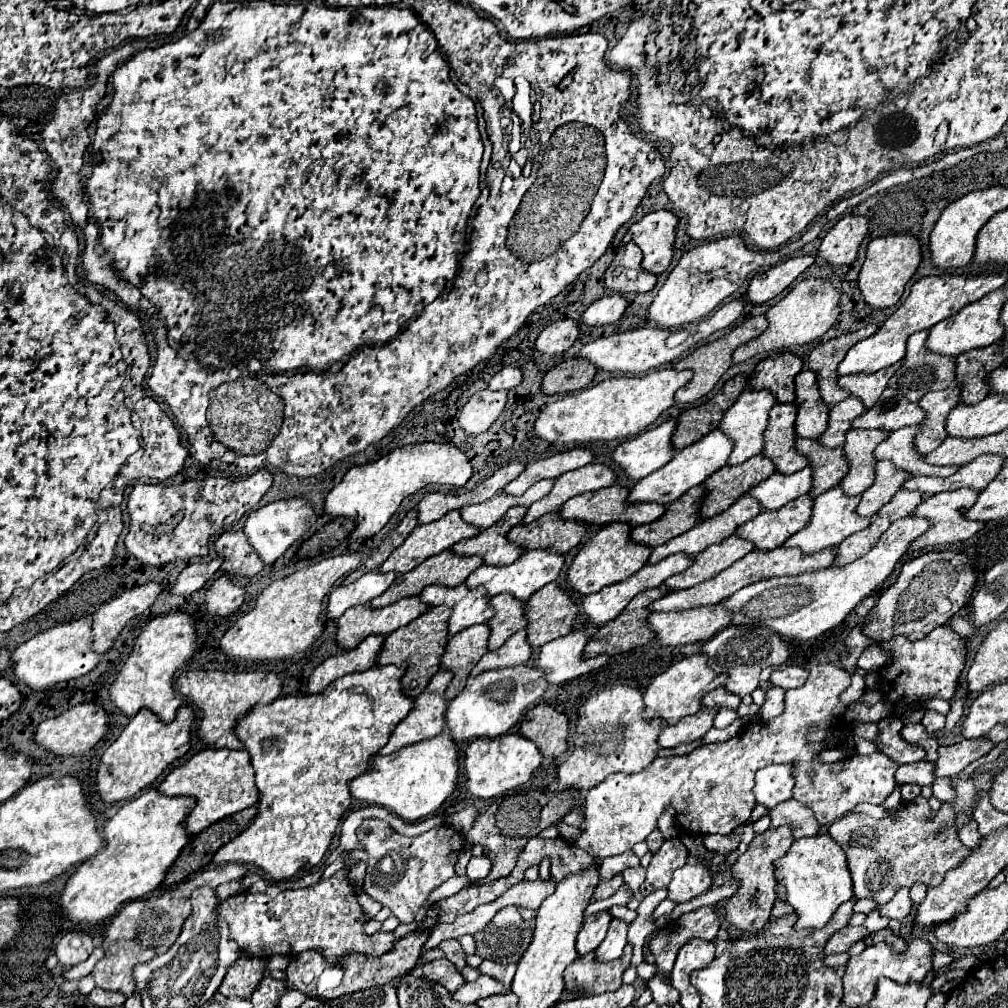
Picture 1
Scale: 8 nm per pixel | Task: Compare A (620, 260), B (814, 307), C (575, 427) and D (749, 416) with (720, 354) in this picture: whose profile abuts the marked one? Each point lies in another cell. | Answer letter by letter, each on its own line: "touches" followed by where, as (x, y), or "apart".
A: apart
B: touches (751, 339)
C: touches (685, 383)
D: apart

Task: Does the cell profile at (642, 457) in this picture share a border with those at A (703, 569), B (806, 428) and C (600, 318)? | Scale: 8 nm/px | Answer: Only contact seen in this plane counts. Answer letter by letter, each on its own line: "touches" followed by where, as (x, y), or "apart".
A: apart
B: apart
C: apart

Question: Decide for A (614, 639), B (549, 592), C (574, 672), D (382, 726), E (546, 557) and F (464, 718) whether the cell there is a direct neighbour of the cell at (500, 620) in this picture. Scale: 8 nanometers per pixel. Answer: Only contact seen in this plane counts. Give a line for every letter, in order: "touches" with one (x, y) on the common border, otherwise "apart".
A: apart
B: touches (525, 615)
C: apart
D: apart
E: touches (509, 593)
F: apart

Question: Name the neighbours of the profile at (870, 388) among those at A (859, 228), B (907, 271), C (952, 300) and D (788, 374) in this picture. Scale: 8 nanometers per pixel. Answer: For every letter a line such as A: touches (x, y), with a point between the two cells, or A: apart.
A: apart
B: apart
C: touches (868, 373)
D: apart

